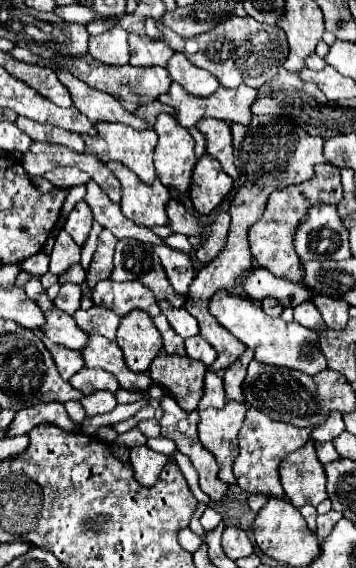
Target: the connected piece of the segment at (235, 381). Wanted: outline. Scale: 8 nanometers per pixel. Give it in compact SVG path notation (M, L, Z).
M246 349L240 359L236 359L236 363L232 367L228 367L224 371L224 389L226 389L226 399L236 399L242 401L242 381L246 375L246 367L248 363L254 359L252 349Z

